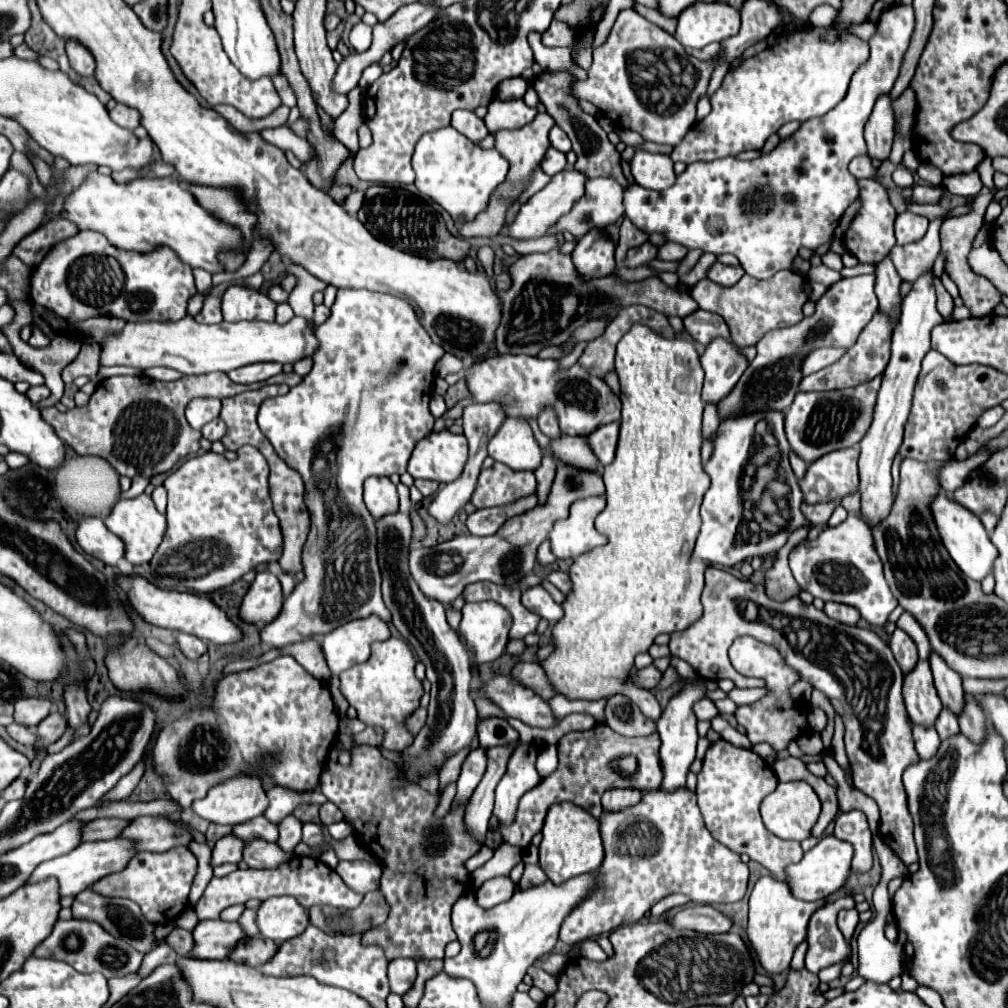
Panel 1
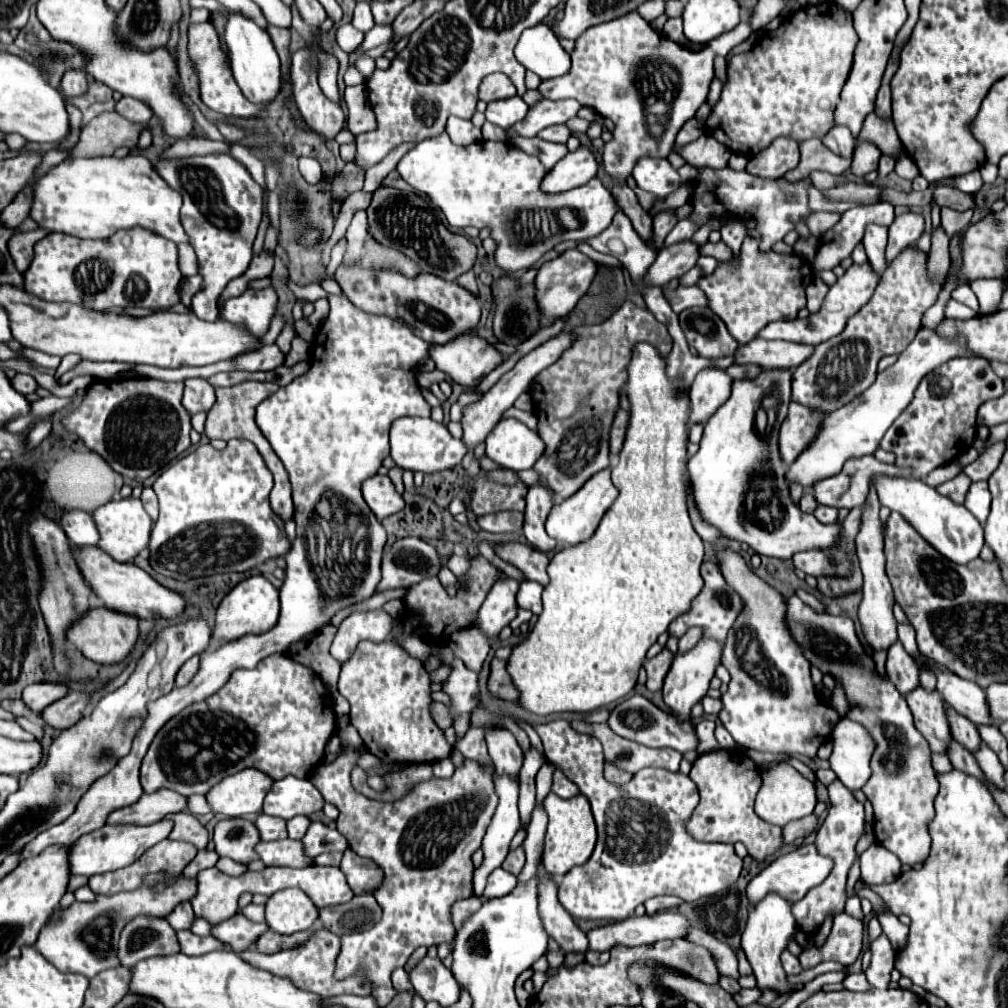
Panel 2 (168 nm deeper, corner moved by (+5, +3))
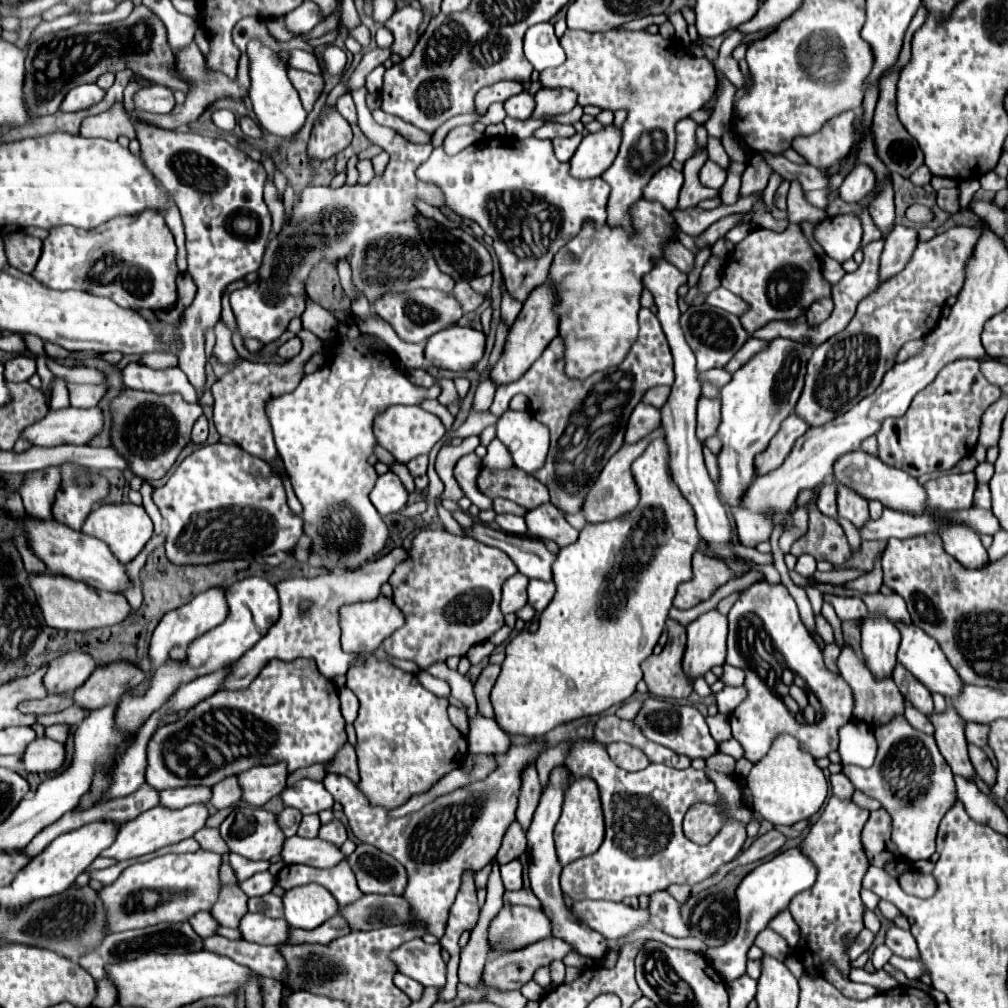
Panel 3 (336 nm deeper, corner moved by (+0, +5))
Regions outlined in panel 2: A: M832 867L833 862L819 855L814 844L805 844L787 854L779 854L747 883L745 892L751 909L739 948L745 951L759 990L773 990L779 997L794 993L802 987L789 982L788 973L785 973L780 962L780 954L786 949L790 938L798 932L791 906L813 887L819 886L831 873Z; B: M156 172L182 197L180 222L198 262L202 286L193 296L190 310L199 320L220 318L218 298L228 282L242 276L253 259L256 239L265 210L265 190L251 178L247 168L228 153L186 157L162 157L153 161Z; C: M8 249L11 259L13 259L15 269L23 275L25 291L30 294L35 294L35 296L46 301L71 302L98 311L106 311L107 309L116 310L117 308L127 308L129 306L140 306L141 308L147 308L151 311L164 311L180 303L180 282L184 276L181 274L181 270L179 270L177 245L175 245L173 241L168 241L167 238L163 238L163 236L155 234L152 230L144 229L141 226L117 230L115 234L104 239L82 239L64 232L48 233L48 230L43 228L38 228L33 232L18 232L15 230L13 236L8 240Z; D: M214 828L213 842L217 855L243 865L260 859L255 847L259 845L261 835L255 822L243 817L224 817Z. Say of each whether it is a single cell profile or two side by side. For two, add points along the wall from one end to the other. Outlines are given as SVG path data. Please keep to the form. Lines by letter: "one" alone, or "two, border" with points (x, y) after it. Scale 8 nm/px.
A: two, border (792, 902), (787, 901), (777, 893), (770, 892), (751, 908)
B: one
C: two, border (47, 234), (33, 246), (33, 257), (23, 274)
D: one

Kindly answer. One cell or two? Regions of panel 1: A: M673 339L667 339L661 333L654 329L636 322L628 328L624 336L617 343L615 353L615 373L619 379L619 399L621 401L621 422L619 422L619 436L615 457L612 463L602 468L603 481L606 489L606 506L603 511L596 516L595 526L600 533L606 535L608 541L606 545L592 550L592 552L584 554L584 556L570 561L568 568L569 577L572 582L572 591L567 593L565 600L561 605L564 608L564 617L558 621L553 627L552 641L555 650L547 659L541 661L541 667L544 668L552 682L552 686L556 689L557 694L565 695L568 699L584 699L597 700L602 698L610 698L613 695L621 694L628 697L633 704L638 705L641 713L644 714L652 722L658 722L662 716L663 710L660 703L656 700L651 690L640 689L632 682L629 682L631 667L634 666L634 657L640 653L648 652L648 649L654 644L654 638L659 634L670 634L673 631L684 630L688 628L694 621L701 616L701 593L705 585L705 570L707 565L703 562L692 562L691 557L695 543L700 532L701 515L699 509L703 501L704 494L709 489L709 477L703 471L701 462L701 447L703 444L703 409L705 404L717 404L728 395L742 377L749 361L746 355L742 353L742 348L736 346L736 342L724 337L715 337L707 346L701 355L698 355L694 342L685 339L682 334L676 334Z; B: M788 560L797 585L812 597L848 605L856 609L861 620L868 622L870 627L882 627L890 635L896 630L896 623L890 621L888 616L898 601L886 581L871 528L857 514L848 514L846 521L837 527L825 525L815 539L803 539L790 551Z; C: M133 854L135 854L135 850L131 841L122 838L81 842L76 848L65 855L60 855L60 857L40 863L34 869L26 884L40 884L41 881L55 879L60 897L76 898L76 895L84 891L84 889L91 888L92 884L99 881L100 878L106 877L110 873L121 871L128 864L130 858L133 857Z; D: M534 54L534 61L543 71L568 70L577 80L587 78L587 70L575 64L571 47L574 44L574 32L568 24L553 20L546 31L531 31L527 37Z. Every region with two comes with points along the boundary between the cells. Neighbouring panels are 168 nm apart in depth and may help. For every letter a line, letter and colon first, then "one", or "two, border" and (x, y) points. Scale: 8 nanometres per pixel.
A: two, border (700, 355), (699, 360), (704, 374), (701, 397), (705, 403)
B: one
C: one
D: two, border (541, 34), (540, 40), (546, 46), (568, 46), (570, 48)

